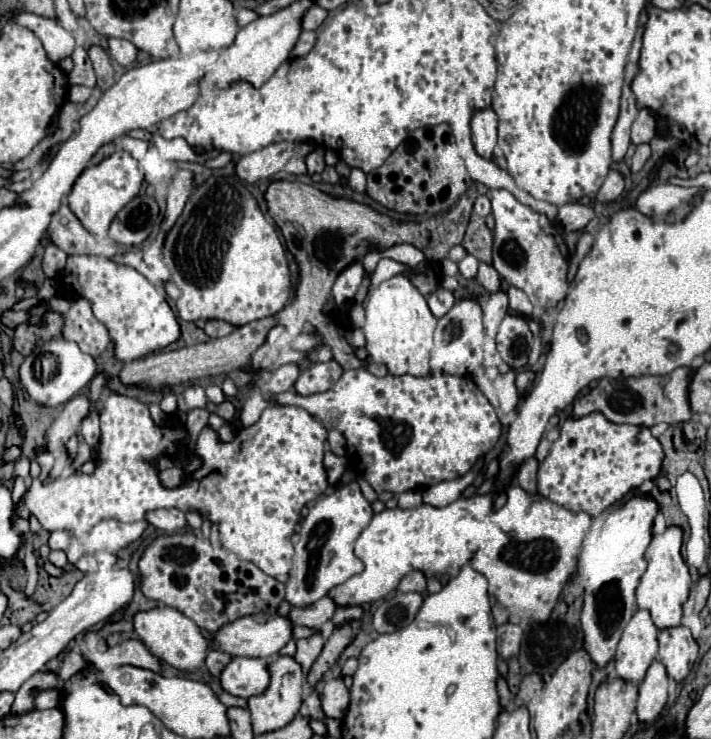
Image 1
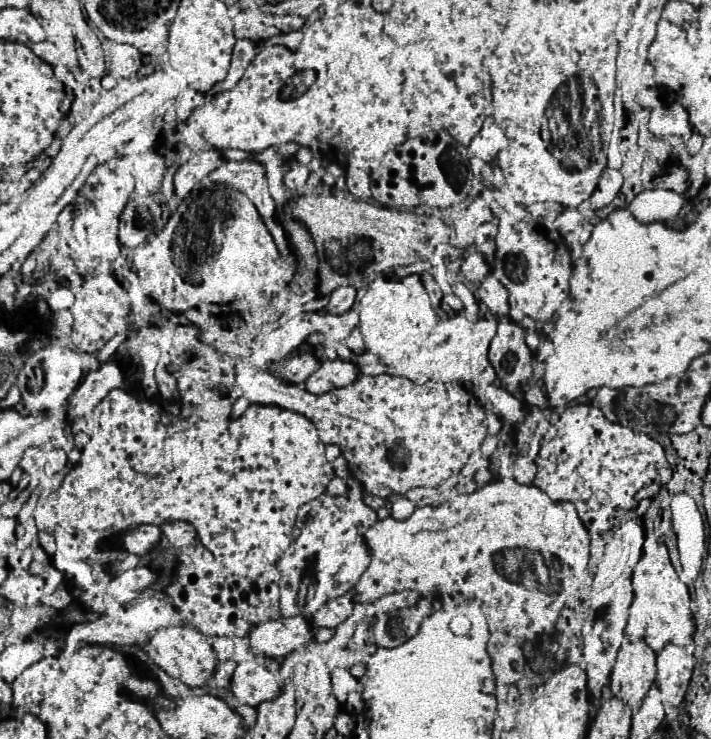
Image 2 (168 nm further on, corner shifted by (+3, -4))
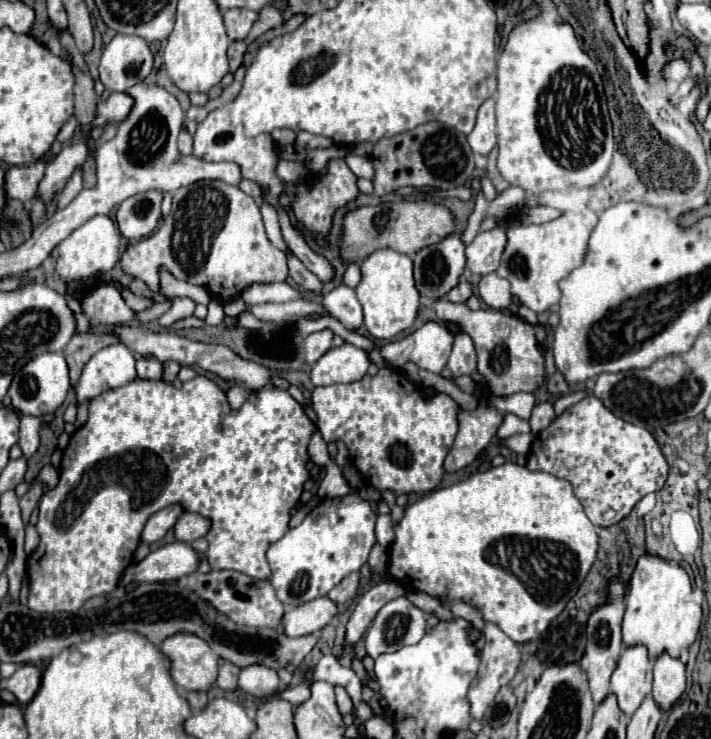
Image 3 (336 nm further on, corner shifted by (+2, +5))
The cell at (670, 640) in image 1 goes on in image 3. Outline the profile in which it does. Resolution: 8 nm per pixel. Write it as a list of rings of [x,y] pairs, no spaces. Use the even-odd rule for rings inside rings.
[[[661,653],[653,669],[653,699],[661,709],[669,709],[685,691],[685,663]]]

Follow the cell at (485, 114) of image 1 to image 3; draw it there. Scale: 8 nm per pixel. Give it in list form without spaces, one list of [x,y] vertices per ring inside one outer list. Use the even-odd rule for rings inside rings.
[[[487,99],[477,113],[477,125],[467,135],[467,141],[475,153],[489,155],[489,151],[497,145],[497,133],[495,133],[495,101]]]

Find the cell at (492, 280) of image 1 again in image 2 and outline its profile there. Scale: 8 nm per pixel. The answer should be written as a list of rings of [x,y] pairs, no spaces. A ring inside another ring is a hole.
[[[486,274],[486,278],[476,286],[476,296],[490,312],[508,314],[508,292],[492,274]]]

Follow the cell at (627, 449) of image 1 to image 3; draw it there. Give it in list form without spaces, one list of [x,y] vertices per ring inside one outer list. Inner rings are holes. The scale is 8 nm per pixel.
[[[593,395],[565,409],[541,431],[527,459],[527,469],[567,479],[587,517],[599,527],[615,525],[627,517],[643,495],[659,491],[665,485],[669,473],[669,465],[655,437],[647,429],[615,417]]]

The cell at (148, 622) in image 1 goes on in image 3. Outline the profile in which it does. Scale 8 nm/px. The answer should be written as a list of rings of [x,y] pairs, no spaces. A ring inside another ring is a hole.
[[[175,633],[175,635],[167,637],[161,643],[159,651],[169,659],[169,663],[171,663],[169,673],[179,689],[207,691],[211,687],[211,683],[217,679],[219,657],[215,657],[215,653],[211,653],[211,647],[201,637],[195,637],[193,633]]]

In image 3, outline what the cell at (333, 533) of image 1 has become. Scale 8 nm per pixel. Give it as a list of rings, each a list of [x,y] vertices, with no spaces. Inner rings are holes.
[[[355,493],[322,500],[312,516],[313,519],[307,517],[299,527],[289,529],[267,551],[267,561],[273,573],[271,583],[279,601],[287,605],[303,605],[327,595],[343,577],[359,571],[367,563],[369,551],[377,543],[377,513],[371,509],[369,501]]]

